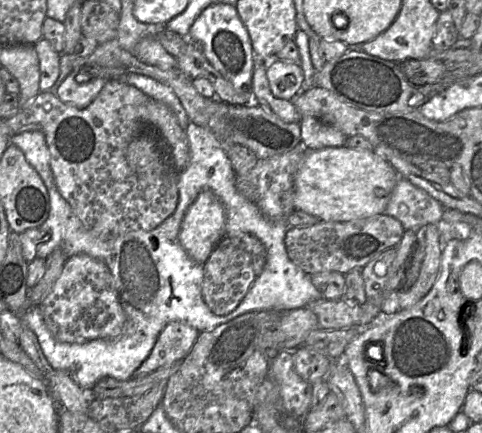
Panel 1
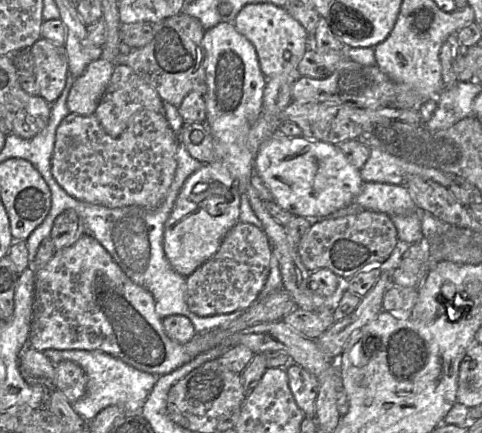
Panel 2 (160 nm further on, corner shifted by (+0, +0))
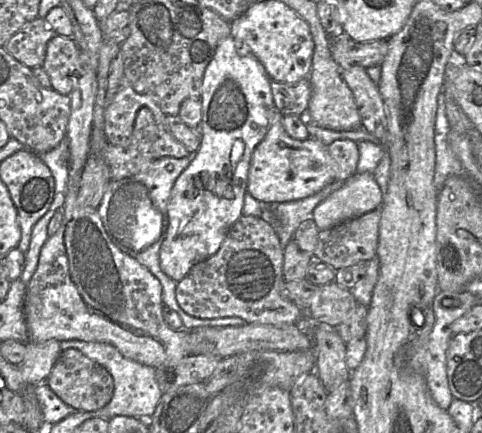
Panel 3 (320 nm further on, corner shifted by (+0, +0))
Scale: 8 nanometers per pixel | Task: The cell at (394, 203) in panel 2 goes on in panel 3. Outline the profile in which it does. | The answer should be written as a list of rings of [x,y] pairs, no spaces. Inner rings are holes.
[[[332,180],[317,193],[301,199],[284,203],[271,203],[272,211],[279,220],[275,232],[283,249],[290,240],[294,239],[294,233],[301,222],[312,216],[314,209],[331,193],[340,189],[345,180]]]

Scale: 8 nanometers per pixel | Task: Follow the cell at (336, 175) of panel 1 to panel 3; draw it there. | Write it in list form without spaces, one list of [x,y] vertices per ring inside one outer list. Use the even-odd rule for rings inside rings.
[[[276,112],[276,118],[271,123],[265,138],[256,146],[252,154],[247,192],[261,203],[283,203],[301,200],[317,193],[333,180],[332,163],[327,146],[313,137],[305,140],[290,137],[283,127],[283,116]]]

